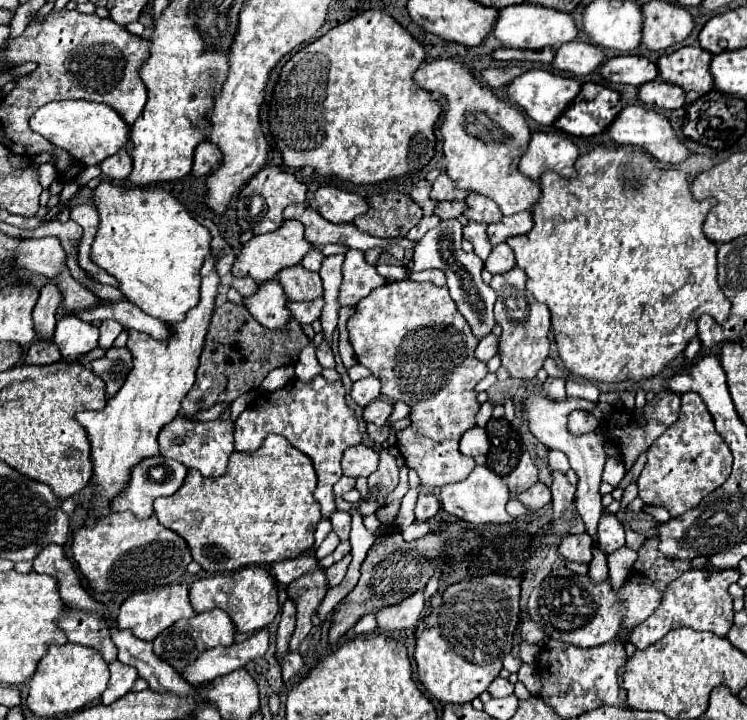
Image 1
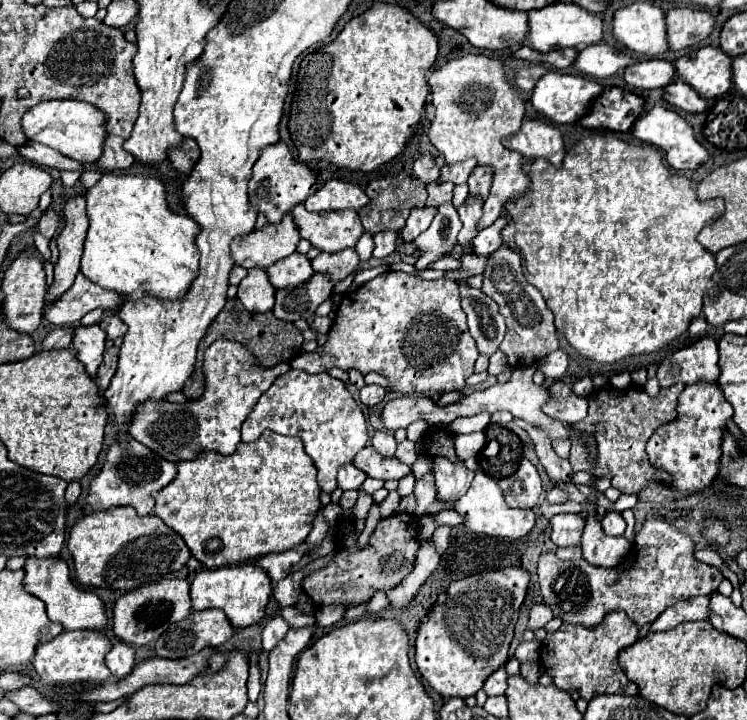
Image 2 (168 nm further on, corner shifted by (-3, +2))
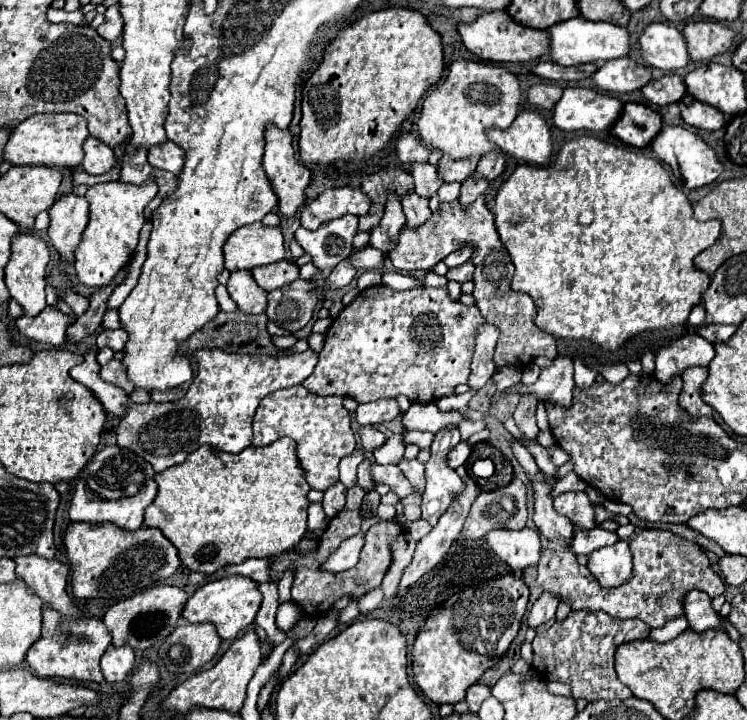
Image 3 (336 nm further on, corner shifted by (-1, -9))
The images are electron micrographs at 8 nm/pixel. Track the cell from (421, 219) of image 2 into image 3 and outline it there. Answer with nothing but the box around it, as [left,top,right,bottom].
[401,193,431,229]

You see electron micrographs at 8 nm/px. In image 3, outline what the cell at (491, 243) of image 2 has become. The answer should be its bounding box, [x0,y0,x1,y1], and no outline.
[445,261,475,283]

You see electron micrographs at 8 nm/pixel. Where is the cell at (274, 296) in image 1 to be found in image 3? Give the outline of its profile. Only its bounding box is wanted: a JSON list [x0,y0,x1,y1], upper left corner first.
[227,271,267,315]

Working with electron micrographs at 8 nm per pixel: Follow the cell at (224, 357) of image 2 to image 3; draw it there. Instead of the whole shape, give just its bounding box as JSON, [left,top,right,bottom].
[117,349,319,473]

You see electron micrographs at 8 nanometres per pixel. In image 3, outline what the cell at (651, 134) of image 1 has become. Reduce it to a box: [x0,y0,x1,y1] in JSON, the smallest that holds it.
[651,125,723,189]

